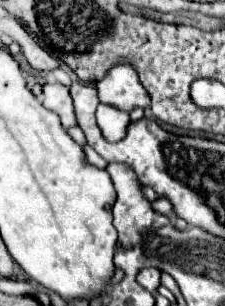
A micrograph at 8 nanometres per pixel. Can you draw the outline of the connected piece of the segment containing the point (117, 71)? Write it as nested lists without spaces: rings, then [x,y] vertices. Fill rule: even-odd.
[[[116,64],[96,86],[100,102],[106,106],[126,112],[132,112],[134,108],[150,108],[150,94],[142,88],[142,82],[130,64]]]

